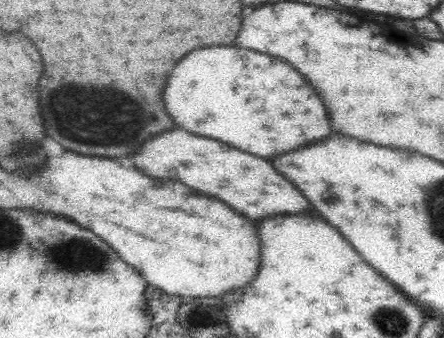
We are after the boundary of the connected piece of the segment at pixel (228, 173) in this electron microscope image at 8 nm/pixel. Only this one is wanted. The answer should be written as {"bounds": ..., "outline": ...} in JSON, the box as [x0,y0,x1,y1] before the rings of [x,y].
{"bounds":[131,130,309,218],"outline":[[[169,130],[149,138],[137,154],[131,156],[133,168],[153,180],[179,180],[181,184],[225,202],[247,218],[267,218],[275,214],[299,214],[309,210],[309,202],[281,178],[263,158],[245,154],[211,138],[201,138],[185,130]]]}

